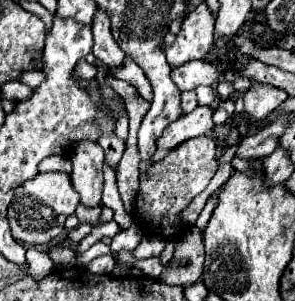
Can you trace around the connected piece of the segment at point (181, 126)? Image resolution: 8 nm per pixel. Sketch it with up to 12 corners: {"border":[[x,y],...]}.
{"border":[[196,107],[168,125],[154,161],[184,139],[214,129],[212,107]]}

